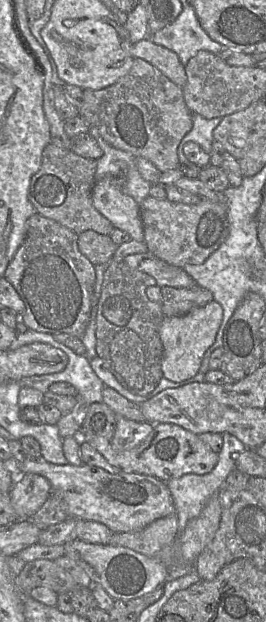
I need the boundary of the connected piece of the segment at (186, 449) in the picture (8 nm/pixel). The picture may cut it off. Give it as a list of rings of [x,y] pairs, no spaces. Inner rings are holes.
[[[158,423],[153,425],[153,431],[130,450],[117,451],[112,447],[111,440],[104,437],[81,440],[88,442],[111,465],[119,467],[122,471],[153,476],[164,482],[185,474],[208,474],[214,469],[218,462],[218,453],[213,452],[198,435],[176,424]]]

